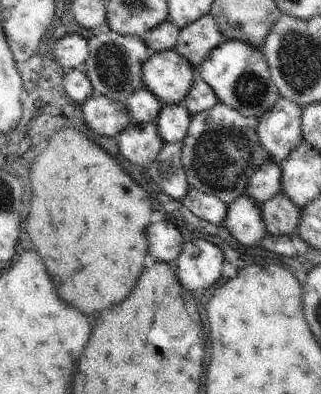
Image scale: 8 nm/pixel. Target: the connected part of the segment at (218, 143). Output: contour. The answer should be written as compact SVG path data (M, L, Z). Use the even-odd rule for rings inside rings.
M220 101L210 110L194 115L182 141L181 158L190 189L214 195L228 206L244 195L253 174L269 158L260 144L257 128L257 119L243 117Z

